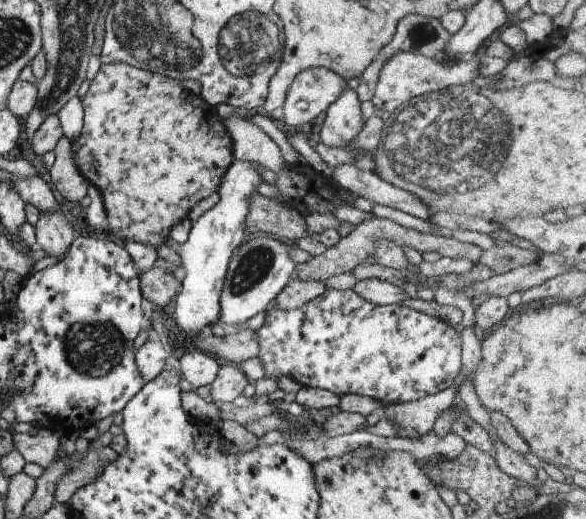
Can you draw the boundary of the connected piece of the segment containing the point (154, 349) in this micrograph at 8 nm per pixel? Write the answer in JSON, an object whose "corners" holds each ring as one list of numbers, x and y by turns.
{"corners":[[146,340,133,354,136,369,145,382,152,381,160,371,168,367,165,363,168,355,166,348,165,342]]}

